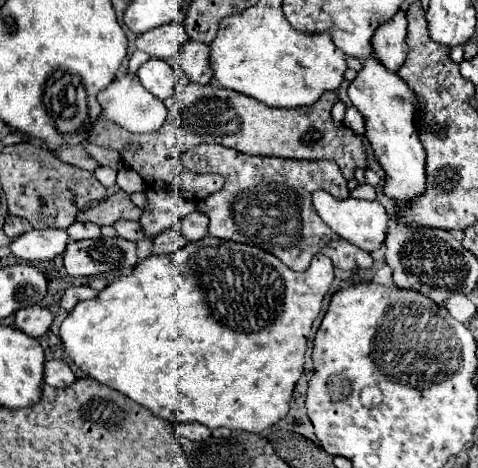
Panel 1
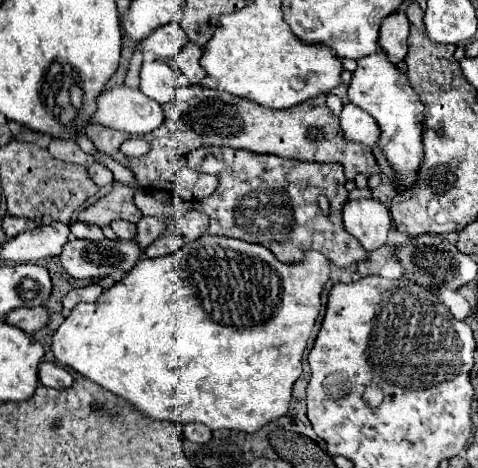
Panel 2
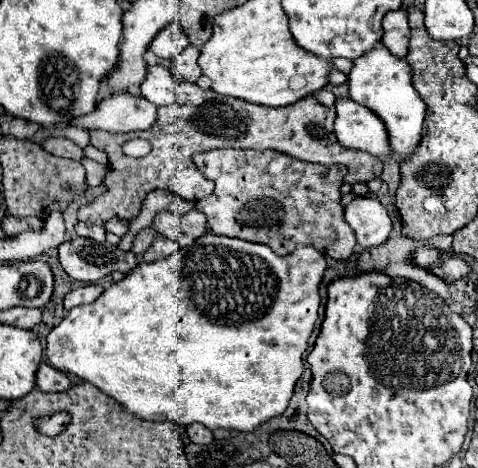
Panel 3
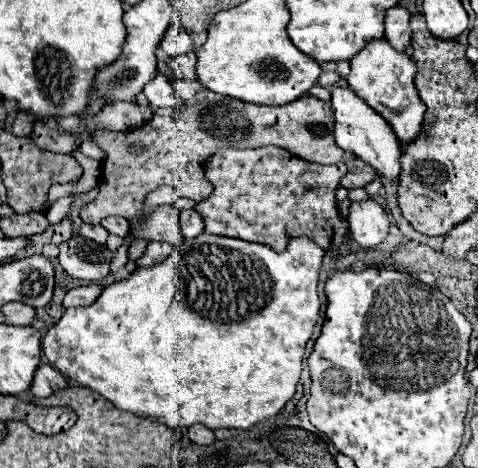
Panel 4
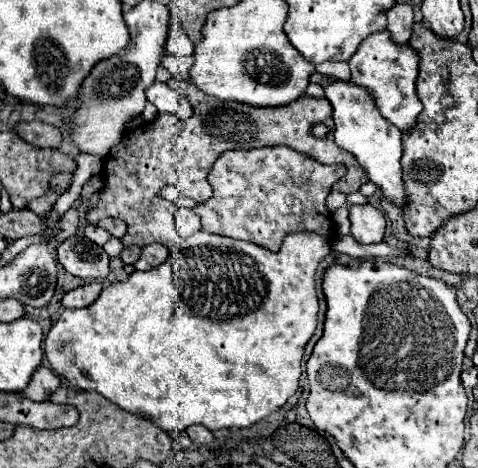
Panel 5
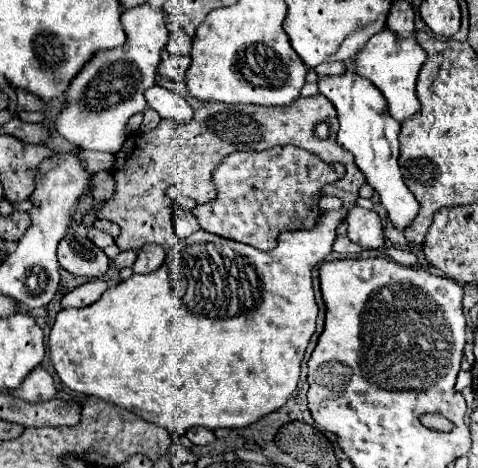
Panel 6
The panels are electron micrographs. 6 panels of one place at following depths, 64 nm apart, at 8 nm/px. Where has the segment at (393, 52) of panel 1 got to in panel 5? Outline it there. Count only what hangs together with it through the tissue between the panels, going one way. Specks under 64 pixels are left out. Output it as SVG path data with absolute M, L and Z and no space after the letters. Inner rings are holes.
M396 4L388 10L388 30L396 42L408 42L412 36L414 12L408 4Z

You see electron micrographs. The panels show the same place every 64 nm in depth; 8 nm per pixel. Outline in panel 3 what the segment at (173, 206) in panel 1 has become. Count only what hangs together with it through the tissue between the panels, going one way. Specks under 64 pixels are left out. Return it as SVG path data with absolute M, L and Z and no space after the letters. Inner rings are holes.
M144 228L136 238L134 238L134 244L132 244L132 252L136 254L136 256L140 256L140 254L144 254L146 250L148 250L148 246L154 242L154 238L156 238L156 232L152 230L152 228Z

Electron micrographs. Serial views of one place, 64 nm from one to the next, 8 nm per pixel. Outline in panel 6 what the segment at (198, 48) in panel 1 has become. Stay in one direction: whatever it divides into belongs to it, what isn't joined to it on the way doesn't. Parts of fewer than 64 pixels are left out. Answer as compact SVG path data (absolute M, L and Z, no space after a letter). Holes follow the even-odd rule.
M164 54L156 74L168 80L184 80L186 70L188 70L190 58L188 56L172 56L172 54Z

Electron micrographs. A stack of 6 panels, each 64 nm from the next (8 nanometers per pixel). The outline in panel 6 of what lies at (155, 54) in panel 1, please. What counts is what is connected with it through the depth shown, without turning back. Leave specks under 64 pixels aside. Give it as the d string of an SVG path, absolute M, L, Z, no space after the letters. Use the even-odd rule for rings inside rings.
M166 16L166 24L168 24L168 32L170 32L166 50L168 50L170 54L176 54L176 56L188 54L188 52L190 52L192 38L190 38L190 36L188 36L188 34L186 34L170 16Z

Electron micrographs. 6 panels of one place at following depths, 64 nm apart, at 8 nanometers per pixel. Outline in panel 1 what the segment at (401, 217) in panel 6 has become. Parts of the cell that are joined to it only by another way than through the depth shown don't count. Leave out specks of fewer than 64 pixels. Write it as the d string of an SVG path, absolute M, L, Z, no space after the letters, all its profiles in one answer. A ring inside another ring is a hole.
M354 106L346 108L346 114L344 114L344 126L350 128L350 130L352 130L354 134L358 134L358 136L364 136L364 132L366 132L364 116L362 116Z

